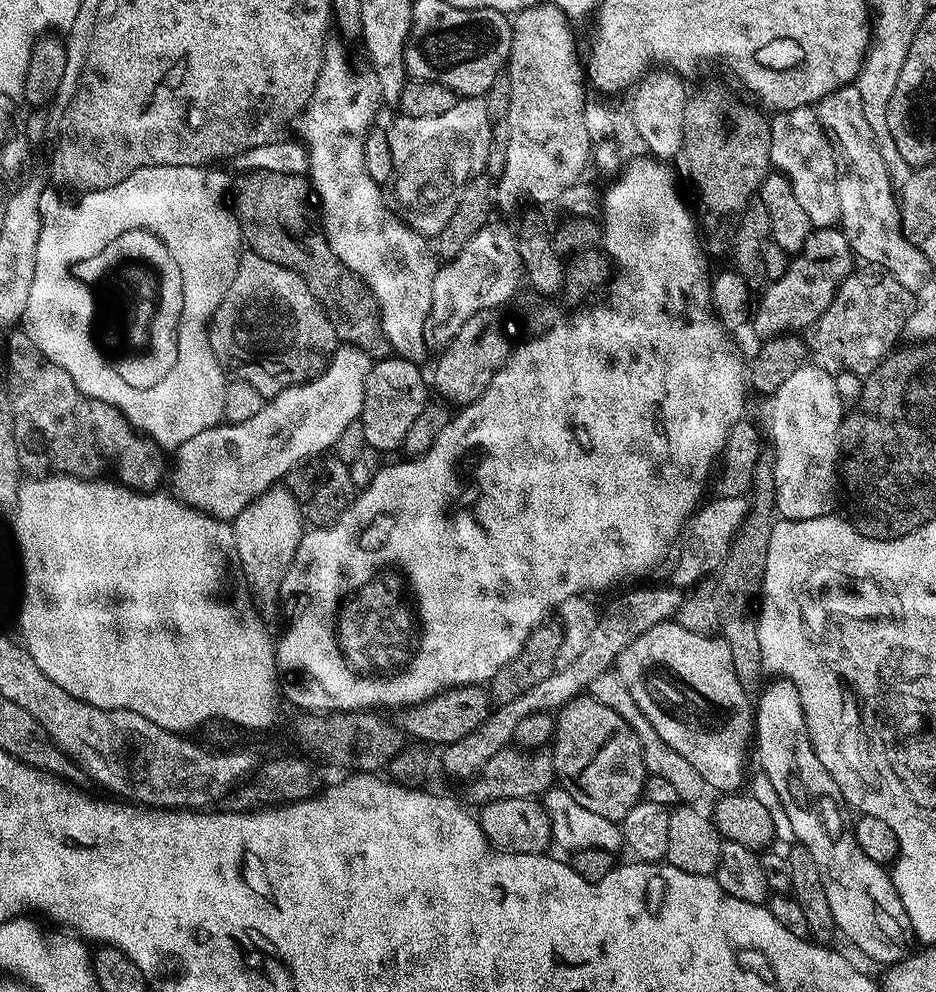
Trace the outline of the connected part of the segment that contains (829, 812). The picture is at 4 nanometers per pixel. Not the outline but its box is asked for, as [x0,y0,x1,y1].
[754,678,910,966]

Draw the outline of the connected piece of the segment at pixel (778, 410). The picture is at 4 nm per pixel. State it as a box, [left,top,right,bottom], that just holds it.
[770,363,846,520]

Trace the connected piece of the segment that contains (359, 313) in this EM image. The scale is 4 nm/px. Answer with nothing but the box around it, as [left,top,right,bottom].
[230,170,393,361]

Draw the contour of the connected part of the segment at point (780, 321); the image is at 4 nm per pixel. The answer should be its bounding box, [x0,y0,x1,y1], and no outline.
[750,229,854,340]

